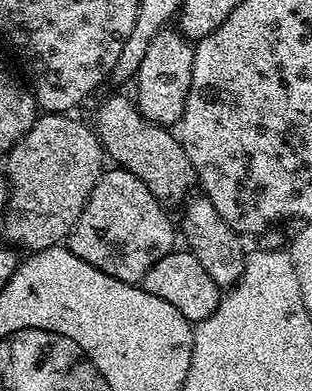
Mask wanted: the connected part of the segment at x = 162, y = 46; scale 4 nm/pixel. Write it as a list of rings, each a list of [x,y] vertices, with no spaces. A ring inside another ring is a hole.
[[[165,28],[157,36],[153,36],[153,44],[149,44],[145,52],[145,60],[141,60],[139,73],[133,79],[136,94],[134,101],[139,111],[147,117],[150,122],[158,126],[171,128],[179,121],[185,108],[187,93],[193,80],[193,60],[195,59],[195,48],[192,39],[180,33],[178,29]]]

